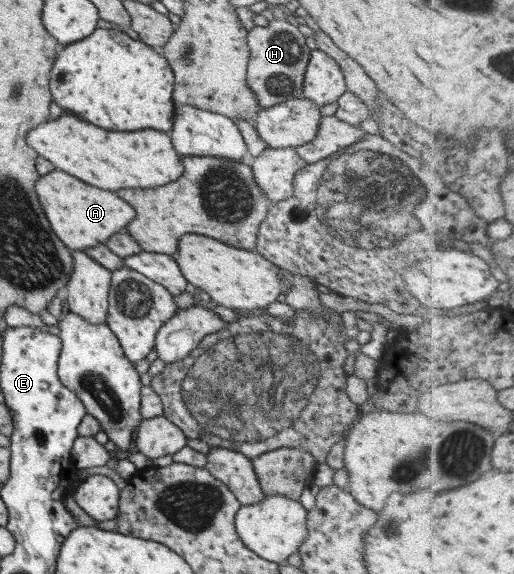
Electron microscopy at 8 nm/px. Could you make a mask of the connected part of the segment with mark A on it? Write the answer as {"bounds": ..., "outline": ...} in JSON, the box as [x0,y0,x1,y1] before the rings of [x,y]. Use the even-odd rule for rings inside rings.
{"bounds":[35,170,135,251],"outline":[[[53,170],[41,176],[35,182],[35,194],[39,198],[41,210],[51,230],[70,250],[81,251],[103,244],[105,238],[121,230],[135,216],[133,208],[125,204],[121,198],[117,198],[115,194],[87,186],[79,182],[77,178],[71,178],[69,174],[63,174],[59,170]]]}

